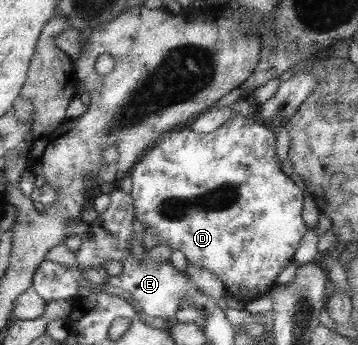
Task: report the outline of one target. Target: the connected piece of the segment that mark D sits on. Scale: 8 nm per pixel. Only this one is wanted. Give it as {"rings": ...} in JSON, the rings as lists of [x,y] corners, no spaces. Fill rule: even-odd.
{"rings":[[[231,115],[222,125],[213,127],[210,133],[194,133],[188,125],[174,128],[148,148],[142,157],[128,171],[131,181],[130,198],[133,204],[133,217],[142,227],[149,227],[156,235],[157,243],[165,243],[171,251],[180,251],[186,258],[187,265],[210,272],[220,278],[227,294],[242,303],[264,296],[274,284],[276,276],[290,261],[296,244],[307,230],[301,218],[303,196],[300,189],[280,170],[275,156],[276,130],[257,120],[256,117]]]}

